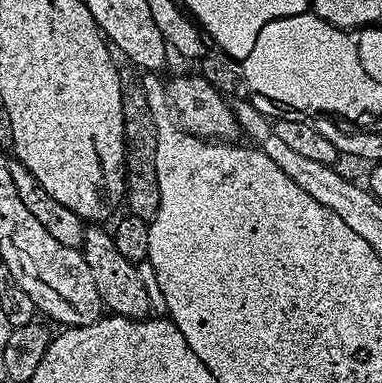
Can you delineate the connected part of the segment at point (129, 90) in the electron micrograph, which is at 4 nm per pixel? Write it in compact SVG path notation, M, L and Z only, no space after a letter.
M107 41L109 59L117 67L121 79L121 119L123 120L123 168L125 170L125 205L134 216L144 219L154 217L159 206L159 184L157 183L157 127L153 123L153 111L149 111L147 92L143 90L140 74L131 60L117 47L117 43Z

